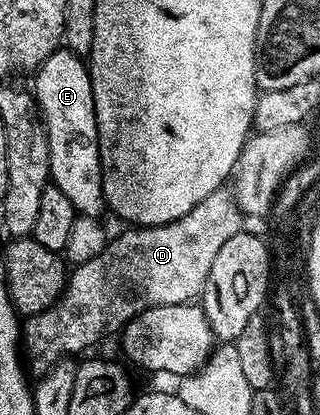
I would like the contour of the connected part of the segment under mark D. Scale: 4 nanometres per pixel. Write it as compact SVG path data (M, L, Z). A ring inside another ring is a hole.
M222 188L211 192L207 200L199 200L187 216L179 216L179 220L171 220L158 226L133 226L125 228L122 234L108 239L103 252L95 256L95 260L87 260L83 264L73 266L68 275L65 290L51 308L38 314L28 315L23 322L23 354L27 366L37 376L45 375L61 358L77 356L80 350L93 346L109 329L120 331L137 314L156 306L174 306L189 304L200 299L203 288L207 284L207 275L211 273L211 264L215 264L215 255L223 249L223 244L231 240L231 236L242 233L243 215L237 202L228 189Z

